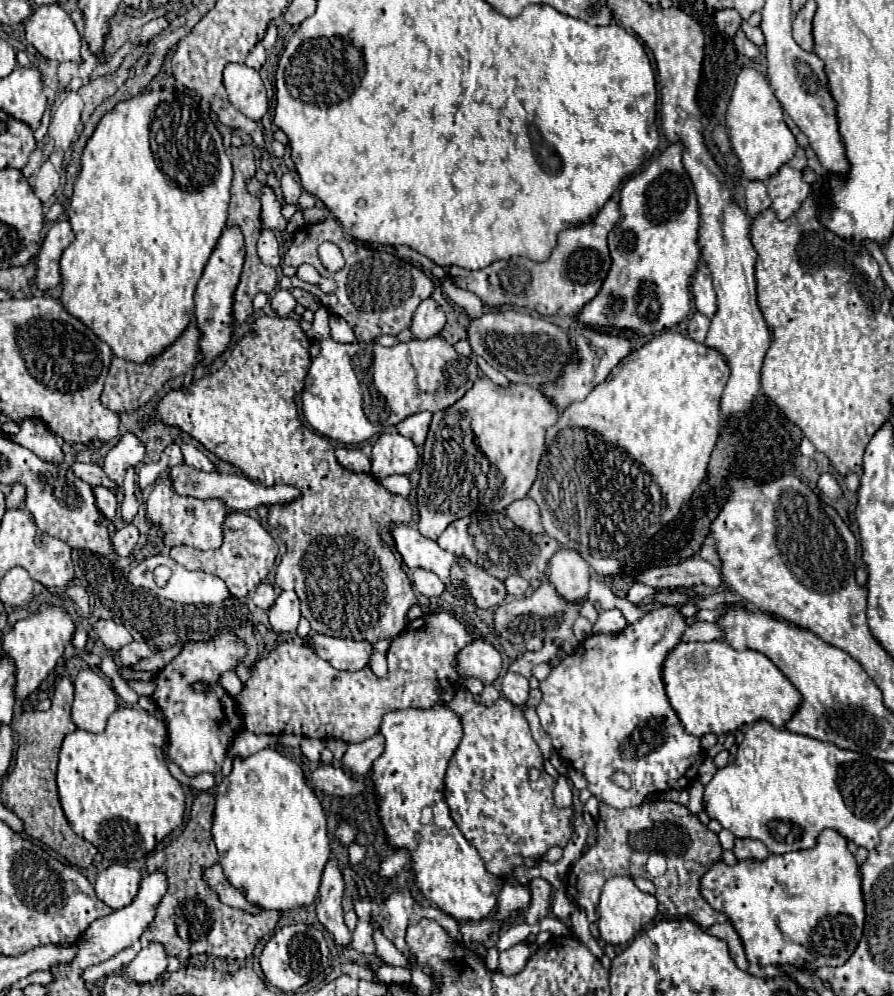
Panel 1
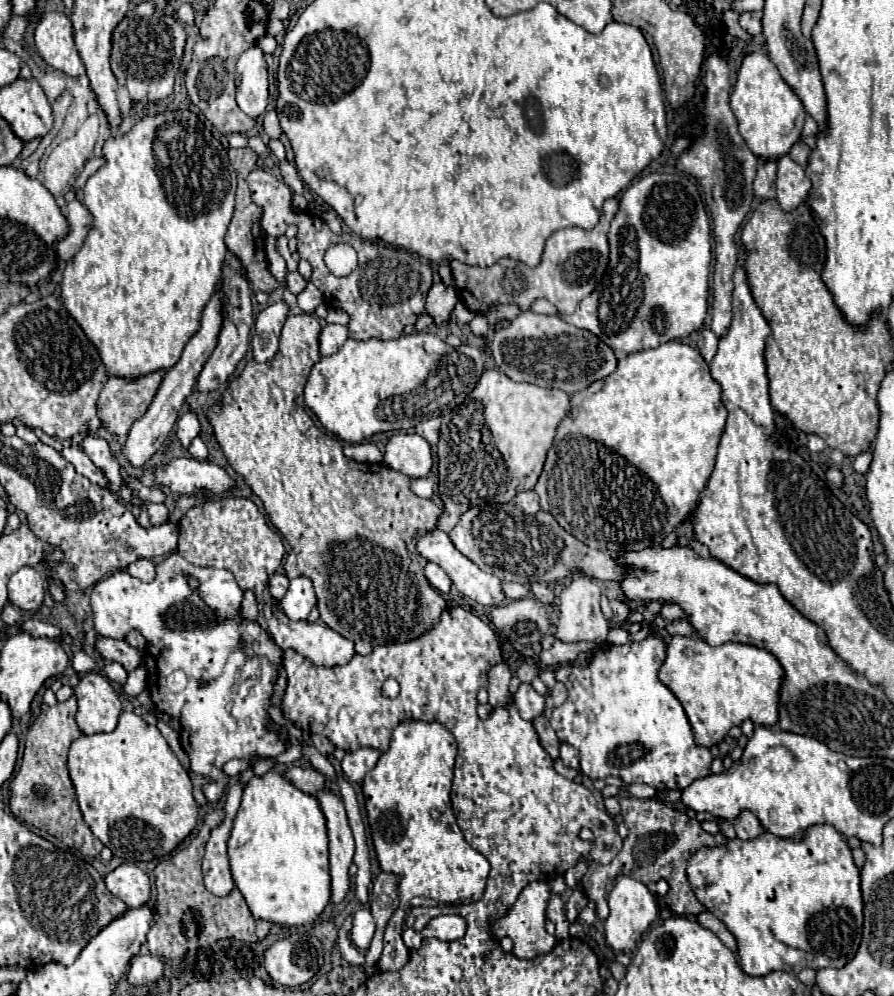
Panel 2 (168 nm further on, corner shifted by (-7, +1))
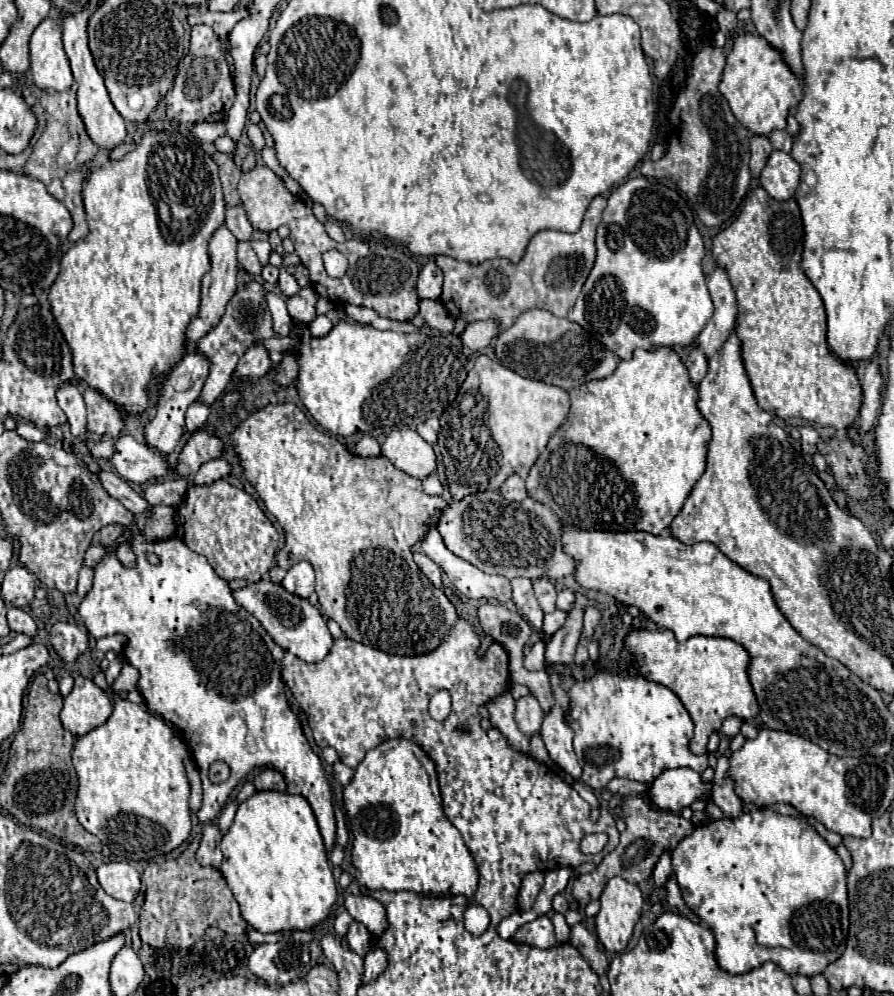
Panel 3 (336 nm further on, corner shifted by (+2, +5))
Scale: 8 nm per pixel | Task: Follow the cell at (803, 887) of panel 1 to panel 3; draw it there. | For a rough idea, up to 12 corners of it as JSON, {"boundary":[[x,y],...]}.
{"boundary":[[775,810],[671,854],[717,962],[815,976],[845,950],[847,870]]}

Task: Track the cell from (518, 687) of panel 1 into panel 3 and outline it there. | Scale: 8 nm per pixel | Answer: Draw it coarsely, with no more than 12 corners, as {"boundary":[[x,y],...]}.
{"boundary":[[531,694],[515,702],[519,730],[531,738],[543,712]]}

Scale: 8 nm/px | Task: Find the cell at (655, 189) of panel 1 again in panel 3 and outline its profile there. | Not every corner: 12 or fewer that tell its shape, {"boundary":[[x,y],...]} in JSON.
{"boundary":[[659,180],[619,184],[567,320],[619,358],[711,318],[705,244]]}

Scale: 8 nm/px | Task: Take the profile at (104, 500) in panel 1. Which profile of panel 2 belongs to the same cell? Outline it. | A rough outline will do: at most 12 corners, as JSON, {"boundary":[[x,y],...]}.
{"boundary":[[94,432],[82,434],[88,458],[110,476],[120,490],[120,464],[108,442]]}

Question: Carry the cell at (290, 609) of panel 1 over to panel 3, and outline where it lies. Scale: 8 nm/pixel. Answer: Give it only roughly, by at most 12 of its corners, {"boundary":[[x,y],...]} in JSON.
{"boundary":[[309,562],[287,570],[281,586],[295,596],[313,594],[315,574]]}

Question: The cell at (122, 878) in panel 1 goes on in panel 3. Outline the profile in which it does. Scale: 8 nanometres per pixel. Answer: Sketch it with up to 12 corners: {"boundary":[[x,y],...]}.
{"boundary":[[125,860],[99,866],[109,896],[133,902],[139,872]]}

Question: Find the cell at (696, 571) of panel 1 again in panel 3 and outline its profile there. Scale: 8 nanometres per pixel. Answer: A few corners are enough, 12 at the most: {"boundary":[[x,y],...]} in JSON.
{"boundary":[[499,492],[451,502],[445,546],[487,574],[561,580],[563,522]]}

